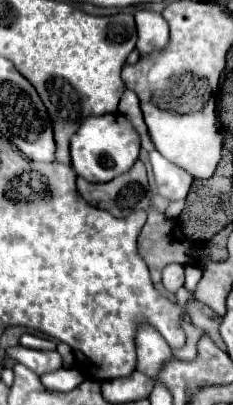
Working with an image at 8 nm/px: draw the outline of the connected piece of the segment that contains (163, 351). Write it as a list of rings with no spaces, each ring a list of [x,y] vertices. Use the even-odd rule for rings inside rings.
[[[141,323],[136,333],[136,369],[156,379],[163,363],[172,358],[171,347],[149,323]]]

